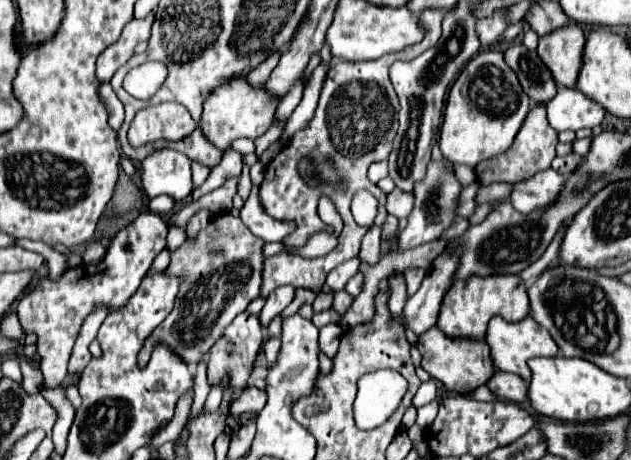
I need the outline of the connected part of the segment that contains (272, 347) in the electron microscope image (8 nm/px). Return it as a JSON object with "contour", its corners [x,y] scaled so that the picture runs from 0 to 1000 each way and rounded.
{"contour":[[[426,735],[426,739],[420,743],[420,757],[417,757],[417,761],[420,761],[420,778],[423,778],[423,791],[426,791],[426,796],[436,787],[442,757],[445,757],[445,739],[442,739],[442,735]]]}

